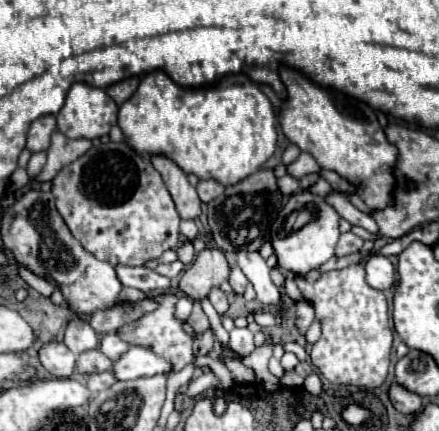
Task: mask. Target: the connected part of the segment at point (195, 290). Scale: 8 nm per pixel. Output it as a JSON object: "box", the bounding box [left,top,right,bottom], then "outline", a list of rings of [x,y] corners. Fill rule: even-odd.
{"box":[179,247,229,333],"outline":[[[217,247],[203,249],[197,259],[187,267],[187,273],[179,279],[179,291],[193,301],[191,325],[197,333],[209,327],[209,319],[201,309],[201,301],[207,299],[211,287],[219,287],[229,277],[229,261]]]}

